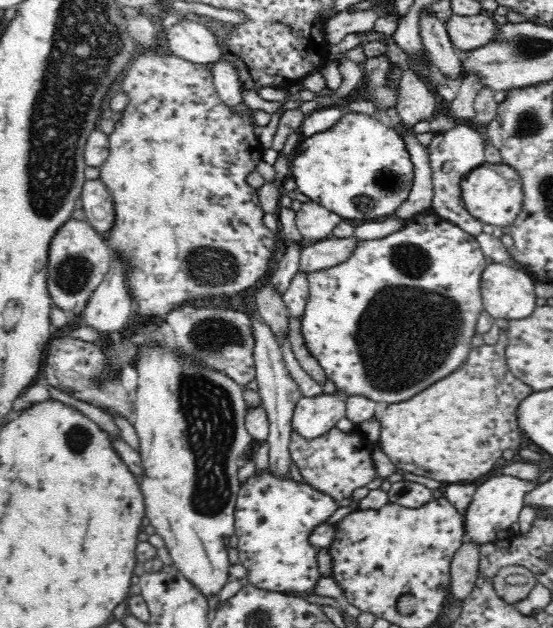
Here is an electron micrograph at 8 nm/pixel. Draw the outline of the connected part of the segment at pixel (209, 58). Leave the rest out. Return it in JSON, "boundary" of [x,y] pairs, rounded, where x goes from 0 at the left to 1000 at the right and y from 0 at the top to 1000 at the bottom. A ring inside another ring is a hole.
{"boundary":[[[324,29],[322,35],[297,53],[300,56],[304,78],[311,86],[335,97],[344,97],[353,104],[385,104],[405,88],[389,56],[383,54],[369,38],[358,38],[358,35],[351,32]]]}

